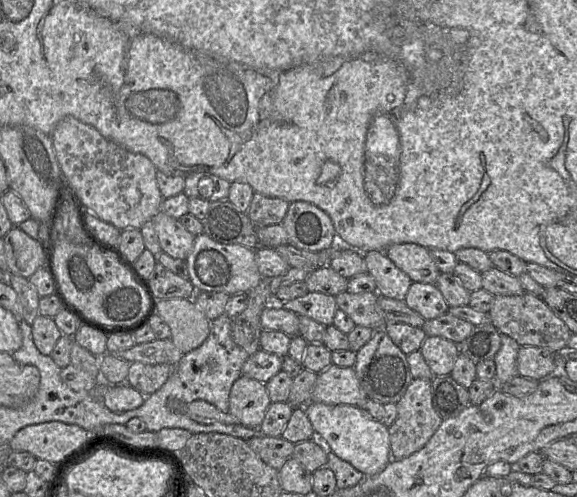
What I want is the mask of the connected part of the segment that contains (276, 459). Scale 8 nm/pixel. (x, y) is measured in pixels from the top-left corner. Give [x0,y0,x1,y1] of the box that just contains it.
[248,434,295,469]

